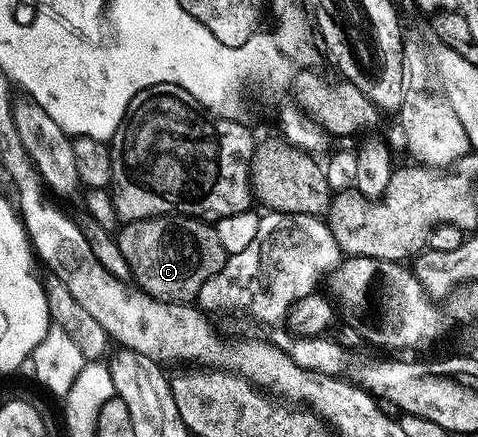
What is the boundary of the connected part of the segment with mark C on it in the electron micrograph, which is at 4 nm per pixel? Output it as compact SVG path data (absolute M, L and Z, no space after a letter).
M162 215L138 221L127 221L116 230L115 238L119 251L122 252L123 259L126 260L129 268L132 284L160 301L192 302L196 298L199 287L203 287L203 283L207 283L211 275L215 275L225 266L227 254L223 251L223 243L219 243L216 228L195 217Z

